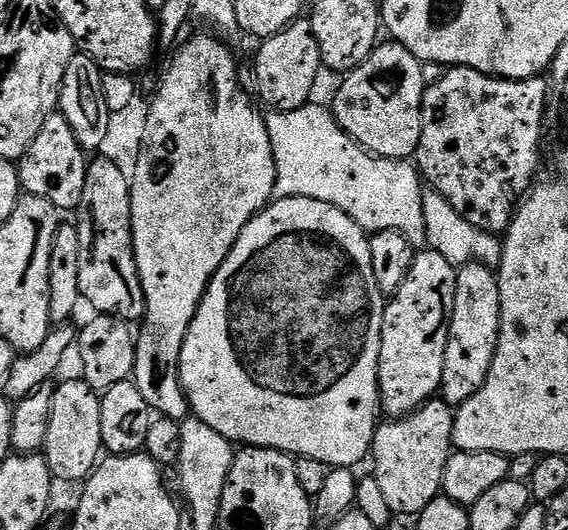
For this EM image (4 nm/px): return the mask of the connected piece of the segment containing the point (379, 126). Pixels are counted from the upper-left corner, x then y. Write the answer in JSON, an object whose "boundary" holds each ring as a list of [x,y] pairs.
{"boundary":[[[379,43],[373,51],[351,73],[341,78],[342,86],[334,97],[332,112],[338,125],[355,143],[362,146],[375,157],[387,157],[393,161],[404,161],[413,158],[418,151],[420,131],[422,130],[422,96],[428,88],[428,80],[422,74],[423,62],[412,55],[403,45],[397,43]]]}

